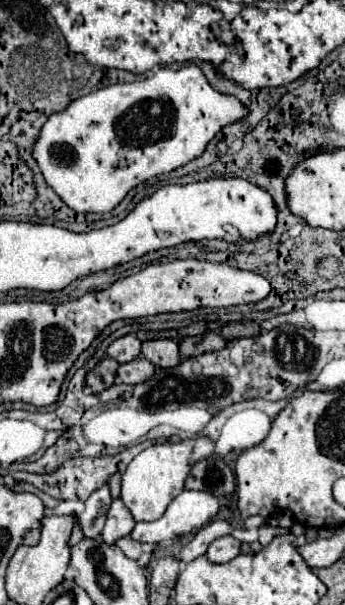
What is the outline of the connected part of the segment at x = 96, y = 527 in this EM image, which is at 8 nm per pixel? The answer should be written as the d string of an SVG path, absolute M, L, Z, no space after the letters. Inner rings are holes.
M101 486L99 490L95 490L87 502L85 502L85 512L79 516L79 524L81 530L87 538L99 538L99 534L103 532L105 526L105 518L107 518L107 510L111 506L111 494L109 494L109 486Z

